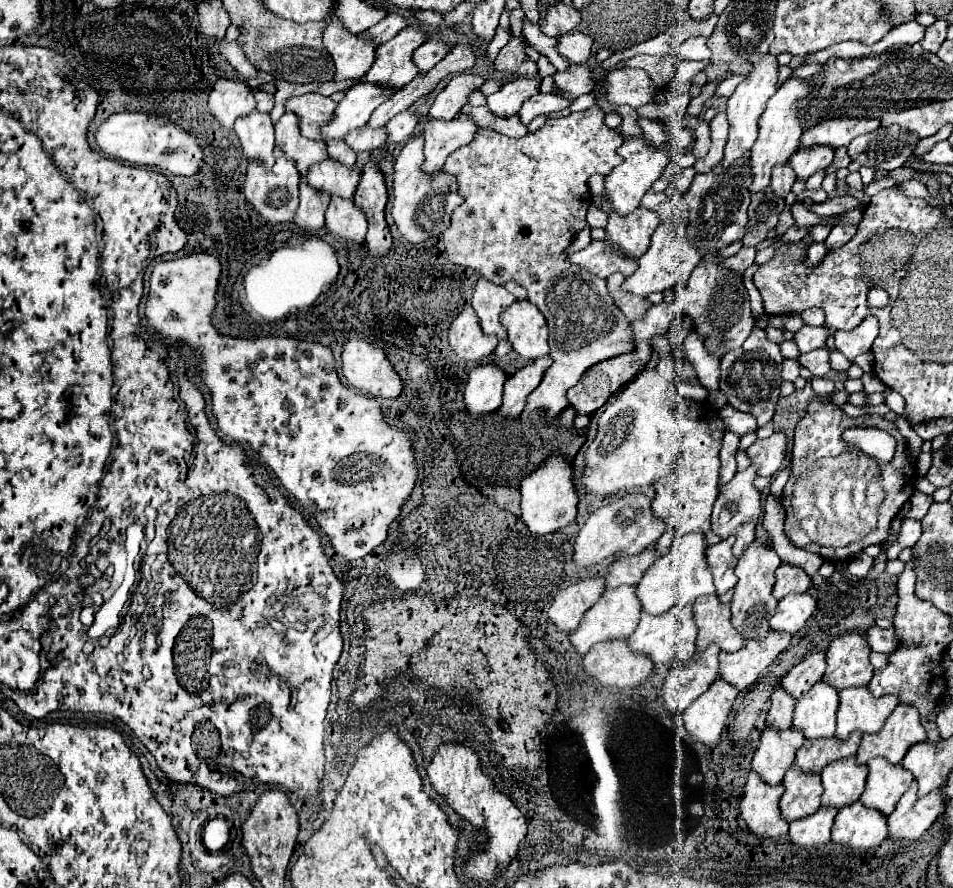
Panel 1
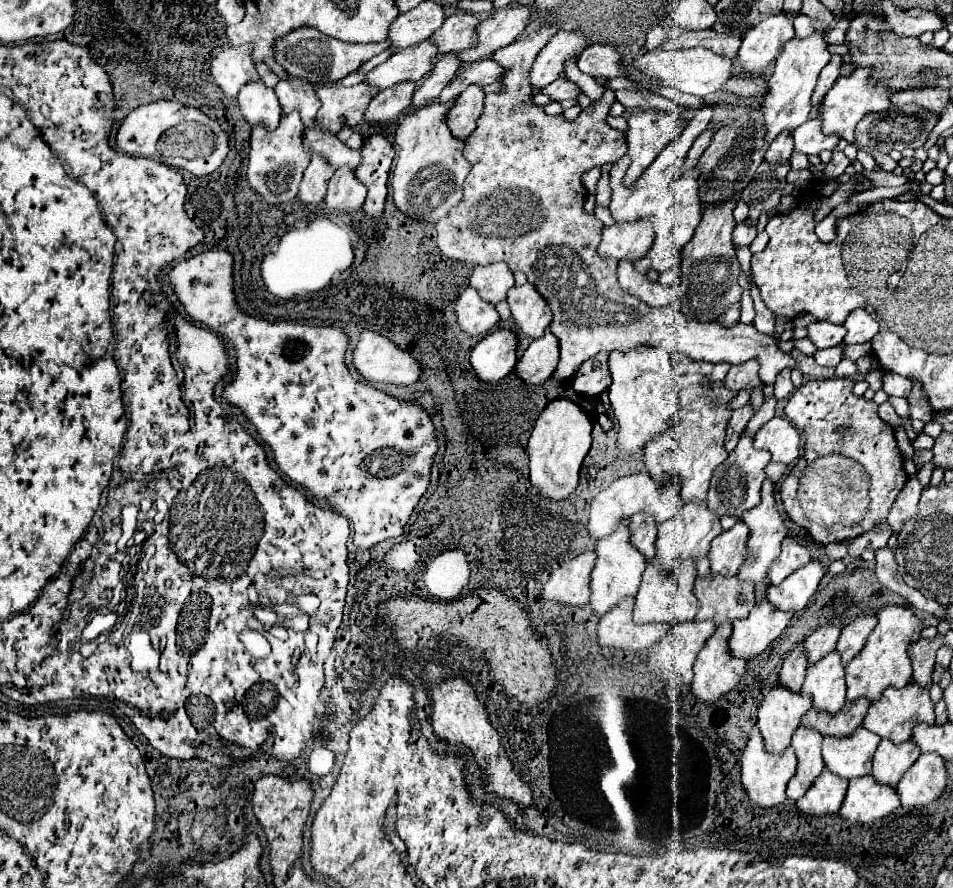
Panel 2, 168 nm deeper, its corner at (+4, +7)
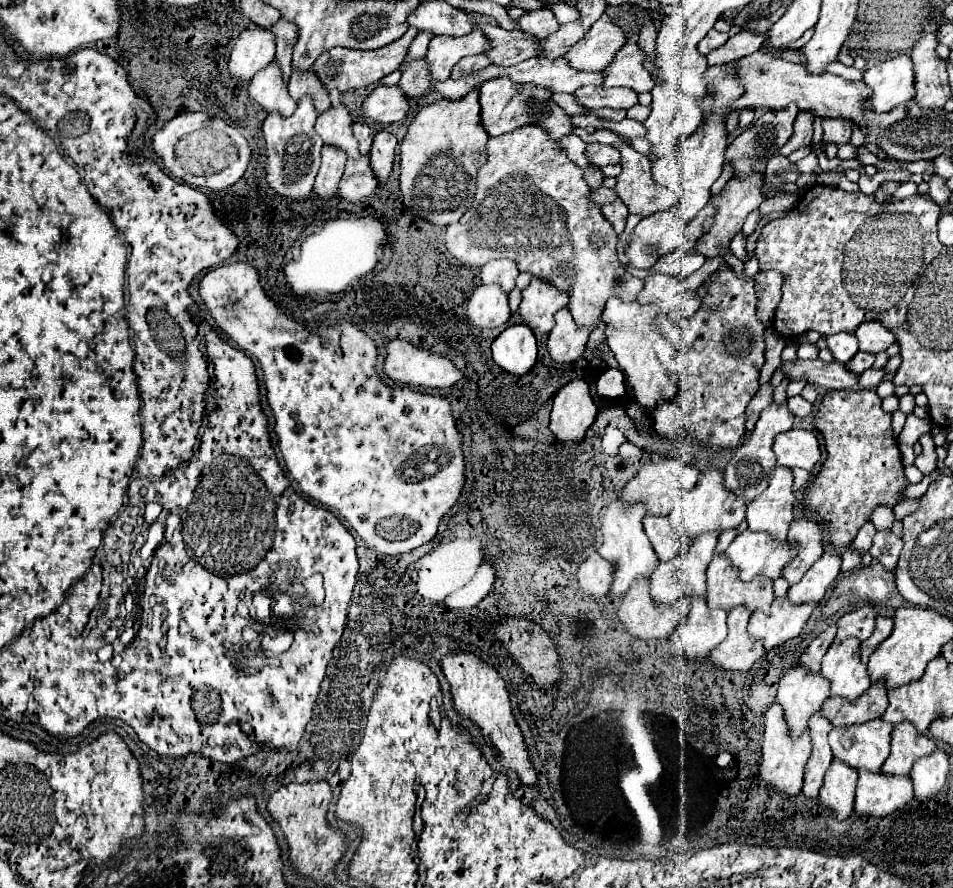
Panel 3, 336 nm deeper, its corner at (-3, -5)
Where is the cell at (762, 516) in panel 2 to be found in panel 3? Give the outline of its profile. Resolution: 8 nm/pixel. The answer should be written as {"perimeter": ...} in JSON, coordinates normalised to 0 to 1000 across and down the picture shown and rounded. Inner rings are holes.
{"perimeter":[[[814,524],[808,533],[808,544],[797,560],[793,560],[783,575],[787,598],[804,598],[812,607],[823,609],[829,587],[833,584],[835,557],[831,553],[831,528]]]}

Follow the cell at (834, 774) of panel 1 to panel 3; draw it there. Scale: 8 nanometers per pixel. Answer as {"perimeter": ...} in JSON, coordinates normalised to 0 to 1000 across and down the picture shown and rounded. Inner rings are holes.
{"perimeter":[[[921,807],[902,816],[875,819],[869,832],[877,855],[896,866],[907,864],[911,868],[923,868],[934,848],[934,825],[936,816]]]}

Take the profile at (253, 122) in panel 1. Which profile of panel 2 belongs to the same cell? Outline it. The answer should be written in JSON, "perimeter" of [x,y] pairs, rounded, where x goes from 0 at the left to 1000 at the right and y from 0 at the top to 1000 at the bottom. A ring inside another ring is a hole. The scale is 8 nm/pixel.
{"perimeter":[[[274,91],[259,93],[251,102],[251,125],[263,143],[278,141],[278,145],[289,145],[295,134],[295,118],[286,100],[280,100]]]}

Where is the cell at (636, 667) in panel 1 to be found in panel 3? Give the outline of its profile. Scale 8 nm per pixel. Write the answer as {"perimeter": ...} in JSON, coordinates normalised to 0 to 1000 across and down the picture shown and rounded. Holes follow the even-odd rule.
{"perimeter":[[[682,648],[672,650],[663,663],[653,675],[648,695],[655,702],[655,708],[674,720],[701,720],[707,711],[707,706],[720,695],[724,684],[722,672],[714,672],[707,681],[688,681],[684,677],[684,670],[680,668]]]}

